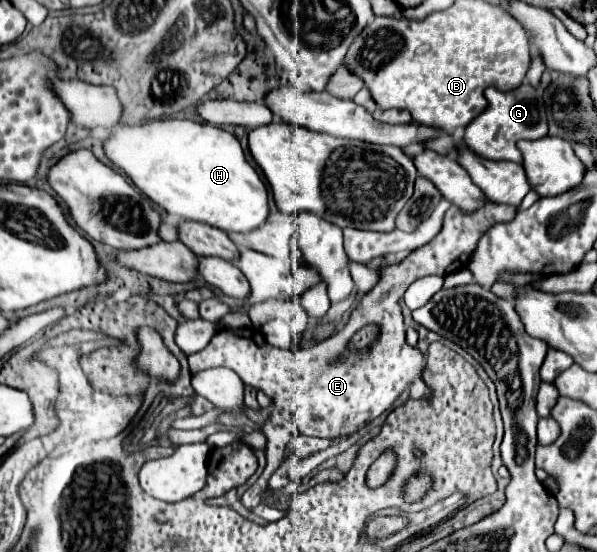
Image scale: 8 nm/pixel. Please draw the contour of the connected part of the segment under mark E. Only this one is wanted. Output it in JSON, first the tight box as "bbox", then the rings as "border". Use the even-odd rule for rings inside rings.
{"bbox":[188,202,516,438],"border":[[[484,202],[484,206],[476,212],[464,212],[452,204],[444,216],[442,230],[428,244],[412,250],[400,264],[382,268],[380,282],[362,298],[358,308],[352,310],[348,324],[340,332],[324,342],[314,344],[312,348],[296,350],[296,380],[292,380],[292,362],[286,358],[292,356],[292,352],[268,346],[264,334],[254,328],[224,328],[216,332],[204,350],[188,356],[190,372],[196,374],[202,370],[226,366],[234,370],[244,384],[262,390],[272,400],[274,412],[282,412],[284,418],[292,420],[300,432],[318,438],[346,438],[390,410],[402,394],[406,394],[410,400],[426,398],[422,396],[424,386],[428,388],[422,380],[426,358],[418,348],[406,342],[404,316],[398,306],[398,300],[404,296],[406,288],[422,276],[446,276],[466,268],[480,234],[484,234],[484,230],[488,230],[492,224],[508,222],[514,216],[516,208],[508,204]],[[366,324],[380,326],[378,342],[366,354],[348,352],[348,340]]]}

